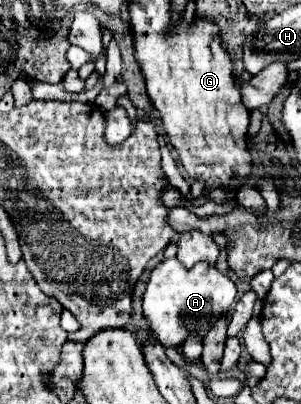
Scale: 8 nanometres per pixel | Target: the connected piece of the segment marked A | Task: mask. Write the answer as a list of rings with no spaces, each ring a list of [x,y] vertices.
[[[172,257],[162,261],[150,273],[142,299],[142,313],[148,319],[148,329],[154,341],[162,347],[182,347],[190,335],[204,339],[208,329],[212,329],[220,317],[228,317],[236,301],[236,293],[234,281],[224,277],[218,269],[198,263],[188,271],[176,257]]]

